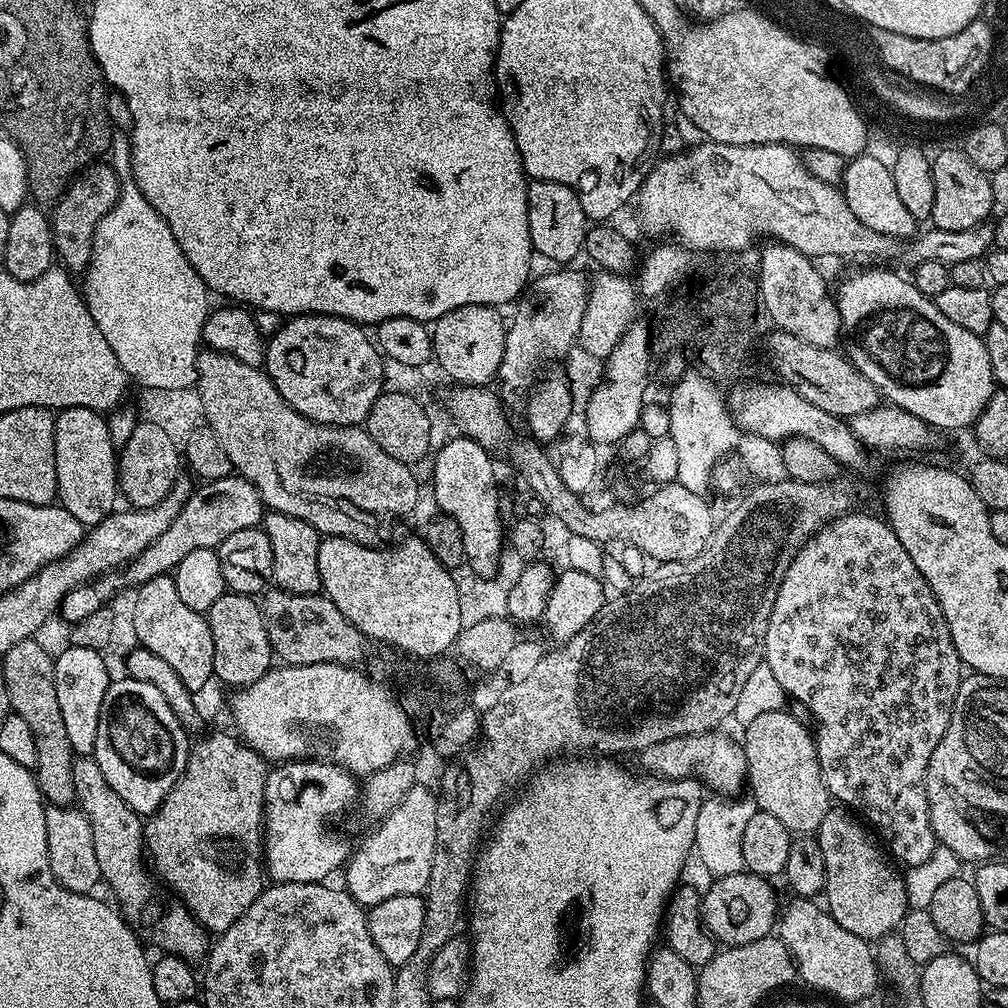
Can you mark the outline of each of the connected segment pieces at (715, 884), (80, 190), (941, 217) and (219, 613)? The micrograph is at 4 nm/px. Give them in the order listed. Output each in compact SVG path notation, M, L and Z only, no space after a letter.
M745 870L738 874L713 879L711 883L708 892L706 888L702 896L702 915L705 929L713 941L724 946L731 946L746 942L758 942L758 938L773 935L778 924L778 913L781 911L782 904L781 901L776 901L776 892L772 889L773 881L769 877L755 876L752 872Z
M93 162L68 185L60 201L54 205L54 211L50 216L52 242L56 246L59 263L73 273L80 274L87 269L92 257L94 230L98 222L102 222L102 218L114 206L120 193L120 182L111 163Z
M959 147L944 148L931 157L934 174L934 210L930 220L942 230L970 230L985 223L994 212L990 194L989 173L978 170Z
M226 590L206 615L210 638L214 638L214 676L217 681L220 679L229 684L229 689L239 690L272 671L274 653L264 621L264 609L253 597Z

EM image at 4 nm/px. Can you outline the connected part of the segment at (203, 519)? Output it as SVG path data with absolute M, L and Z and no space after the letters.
M239 474L218 478L217 480L209 480L199 486L201 488L197 492L195 489L189 495L188 501L186 501L178 514L178 518L170 526L166 526L166 530L162 535L159 538L154 538L154 542L150 546L146 546L146 550L142 550L142 554L138 554L133 560L123 565L122 573L124 572L126 583L132 584L131 586L139 586L150 582L150 578L158 578L171 573L178 566L178 562L182 562L182 558L186 558L186 554L190 554L190 550L198 550L199 548L217 549L222 541L230 538L230 534L235 534L238 530L257 527L266 515L264 500L260 496L260 491Z

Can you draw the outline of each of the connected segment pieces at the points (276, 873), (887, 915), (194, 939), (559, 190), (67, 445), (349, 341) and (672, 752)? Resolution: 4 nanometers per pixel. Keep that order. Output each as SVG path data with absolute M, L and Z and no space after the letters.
M315 758L280 762L269 771L264 791L262 851L269 881L319 884L350 859L348 840L328 823L358 804L358 780L347 768Z
M832 806L826 818L822 818L816 827L814 837L825 859L822 896L828 899L827 912L834 918L834 922L838 922L838 926L850 930L850 934L858 934L858 938L869 942L879 942L899 929L910 905L904 876L891 868L893 865L889 857L870 832L868 837L867 831L869 829L855 815L850 814L849 809Z
M77 756L74 762L74 790L75 803L84 817L92 823L94 850L98 853L103 883L112 887L117 900L115 903L124 919L149 945L157 944L161 953L181 956L189 962L203 961L210 951L210 933L199 924L192 911L179 898L161 887L150 875L144 847L145 821L140 813L122 802L122 797L114 791L114 786L106 782L102 766L98 766L92 756Z
M532 180L528 185L528 225L533 253L564 266L584 252L584 236L590 227L588 215L578 202L578 194L570 186L553 180Z
M61 408L55 413L54 462L61 508L91 526L112 515L118 500L118 448L111 442L107 419L89 408Z
M313 312L311 316L294 316L283 321L281 329L267 337L263 367L274 382L278 394L306 418L319 424L333 424L339 428L354 428L367 421L374 402L385 391L385 357L376 347L375 339L368 336L361 325L341 316L323 316Z
M713 730L702 734L690 734L682 738L666 738L658 746L650 746L639 753L638 760L645 773L659 776L666 780L684 780L695 777L705 789L725 798L736 798L745 791L748 779L746 754L739 739L731 740L723 736L723 731Z

